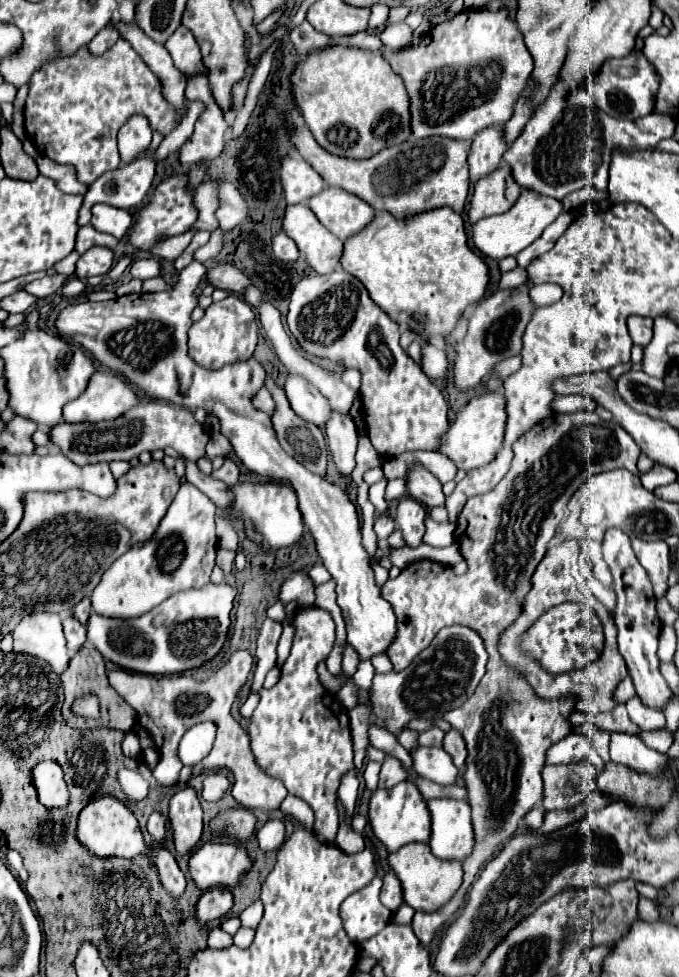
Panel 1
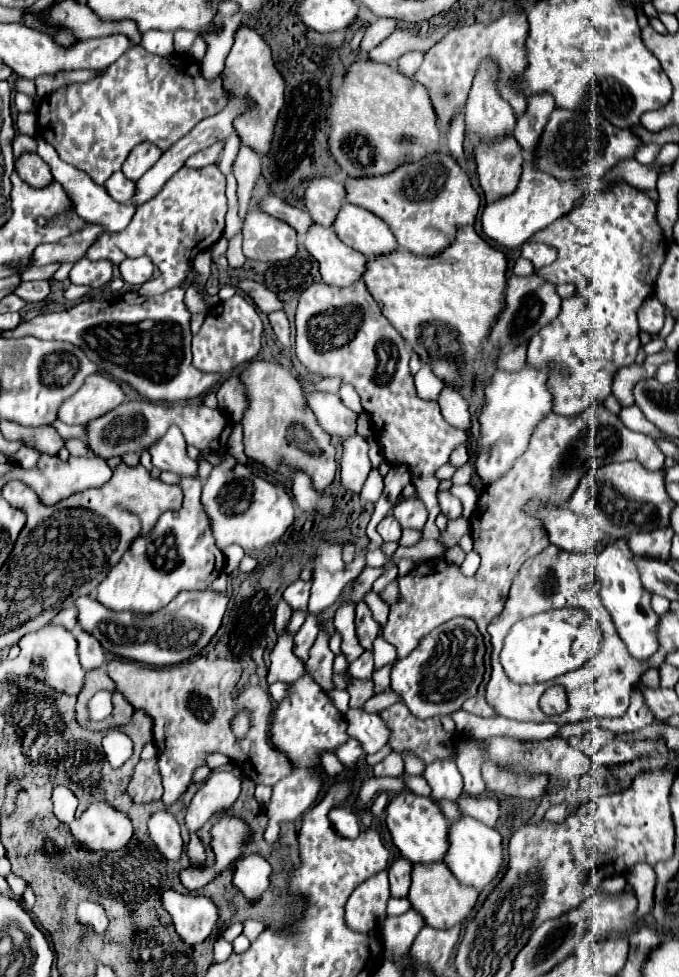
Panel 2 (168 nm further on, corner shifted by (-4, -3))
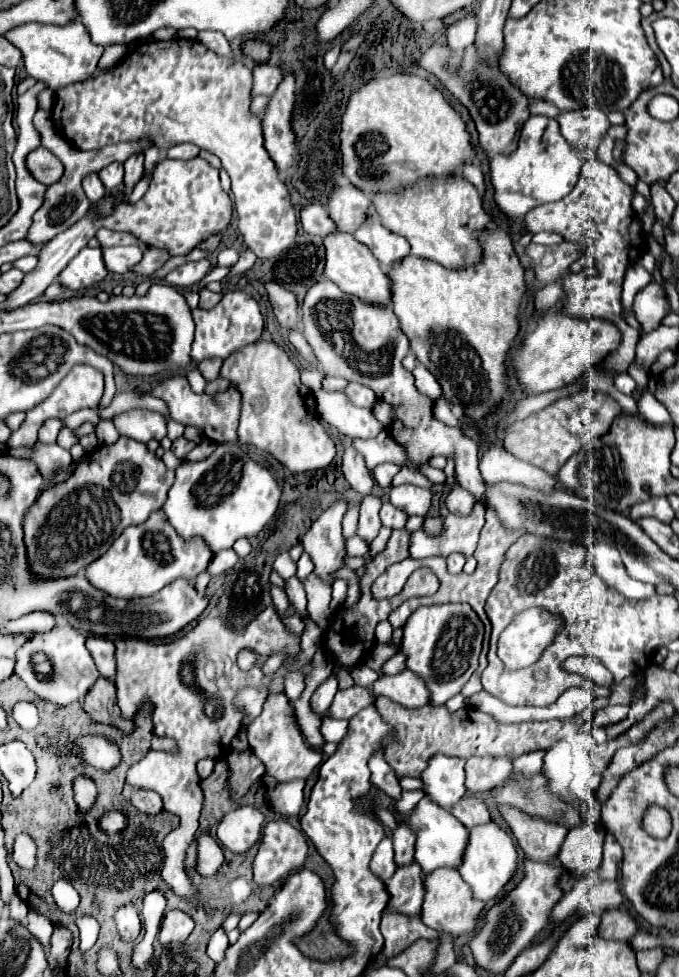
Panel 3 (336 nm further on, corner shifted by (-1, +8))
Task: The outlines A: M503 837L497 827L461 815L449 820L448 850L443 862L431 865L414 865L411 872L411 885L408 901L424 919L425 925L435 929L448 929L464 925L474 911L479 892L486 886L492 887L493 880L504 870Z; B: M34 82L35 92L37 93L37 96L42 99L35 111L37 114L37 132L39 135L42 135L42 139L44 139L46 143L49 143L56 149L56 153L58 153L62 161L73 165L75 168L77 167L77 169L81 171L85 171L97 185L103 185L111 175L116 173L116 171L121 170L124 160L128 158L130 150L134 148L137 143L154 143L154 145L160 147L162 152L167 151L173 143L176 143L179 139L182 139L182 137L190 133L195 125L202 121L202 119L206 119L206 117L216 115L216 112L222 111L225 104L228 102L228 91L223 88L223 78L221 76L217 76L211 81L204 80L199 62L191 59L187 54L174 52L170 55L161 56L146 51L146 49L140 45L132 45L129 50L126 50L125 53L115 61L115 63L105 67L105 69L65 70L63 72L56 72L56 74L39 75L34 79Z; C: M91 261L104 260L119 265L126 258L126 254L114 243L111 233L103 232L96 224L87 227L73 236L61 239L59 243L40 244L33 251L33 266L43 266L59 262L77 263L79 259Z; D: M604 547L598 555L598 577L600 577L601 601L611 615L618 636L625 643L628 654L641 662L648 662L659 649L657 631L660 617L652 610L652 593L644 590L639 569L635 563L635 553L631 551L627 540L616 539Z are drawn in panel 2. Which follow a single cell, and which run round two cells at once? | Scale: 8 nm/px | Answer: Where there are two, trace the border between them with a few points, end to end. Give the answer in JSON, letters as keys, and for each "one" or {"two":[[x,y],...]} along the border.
{"A":{"two":[[443,861],[450,872],[461,883],[471,885],[479,891]]},"B":{"two":[[100,70],[88,80],[64,84],[42,99]]},"C":{"two":[[102,231],[86,249],[85,257]]},"D":"one"}

